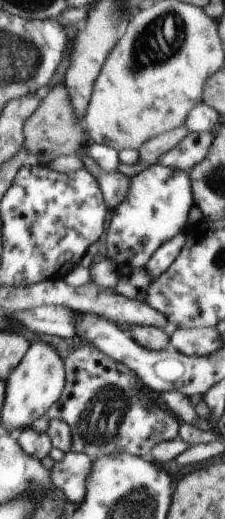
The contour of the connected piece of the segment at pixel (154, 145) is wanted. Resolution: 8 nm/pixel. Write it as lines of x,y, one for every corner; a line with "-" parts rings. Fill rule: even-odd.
175,128
173,132
165,132
153,140
147,140
143,146
139,146
139,164
135,166
125,166
125,164
119,164
117,166
117,172
125,174
127,178
133,178
135,174
139,174
141,170
145,170
147,166
153,166
157,162
157,156
169,152
171,148
175,148
179,144
179,140
183,136
187,136
187,128

